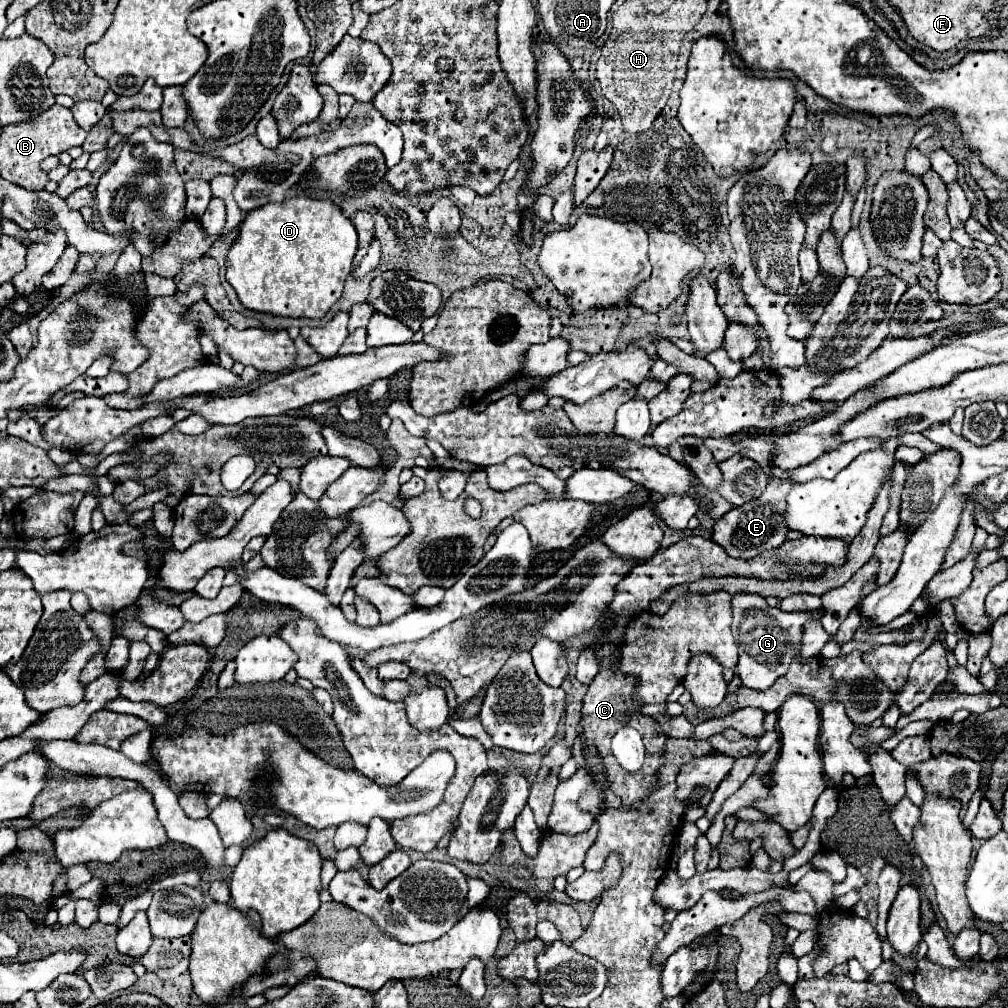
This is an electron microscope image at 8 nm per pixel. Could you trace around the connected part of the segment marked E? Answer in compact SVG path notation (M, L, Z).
M788 474L772 476L768 482L768 488L756 498L756 502L748 502L744 506L728 510L720 520L714 524L714 536L712 540L734 558L754 558L766 550L772 550L776 546L782 546L786 542L788 526L786 526L786 496L792 490L794 482Z

